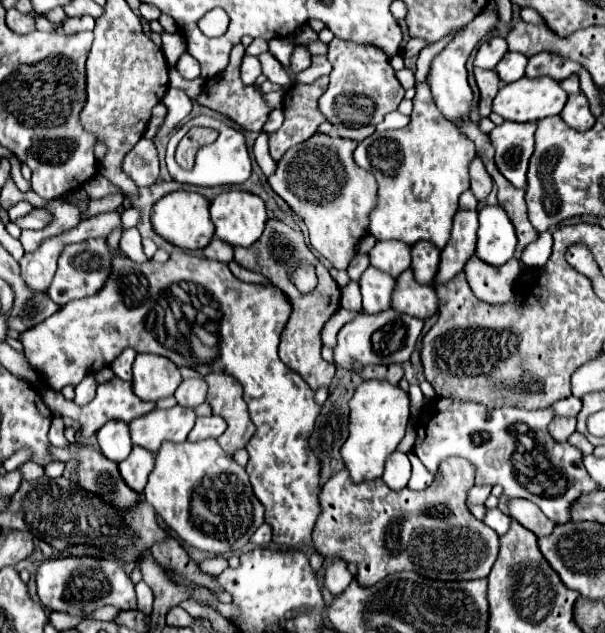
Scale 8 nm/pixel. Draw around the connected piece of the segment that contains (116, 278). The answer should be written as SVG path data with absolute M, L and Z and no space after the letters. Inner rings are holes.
M174 249L170 259L166 263L134 263L126 257L114 257L112 273L96 295L86 299L76 299L66 303L58 313L48 317L48 321L42 321L40 325L20 333L18 341L24 347L24 355L30 361L32 369L38 371L38 375L44 379L44 383L60 391L66 385L78 385L84 375L96 373L98 369L108 367L126 347L132 347L136 353L156 353L162 357L168 357L178 367L190 367L202 375L222 371L232 375L244 389L244 401L248 403L250 419L256 425L256 435L248 441L246 451L250 455L246 473L250 475L250 483L254 487L256 497L266 507L266 523L274 529L274 543L284 547L302 547L312 545L312 529L316 525L316 517L320 515L318 505L318 479L320 479L319 459L310 453L308 437L312 433L314 421L320 413L320 405L314 401L314 391L300 379L292 369L288 369L280 357L278 357L278 343L280 333L290 317L290 301L286 295L272 285L250 285L238 281L228 265L220 261L210 261L204 257L188 255L182 249ZM174 283L194 283L198 287L198 315L196 323L192 323L192 331L186 331L186 339L190 341L190 349L184 345L166 347L162 345L154 333L148 329L148 313L152 311L158 297L170 289ZM198 325L204 329L204 333L198 333Z

